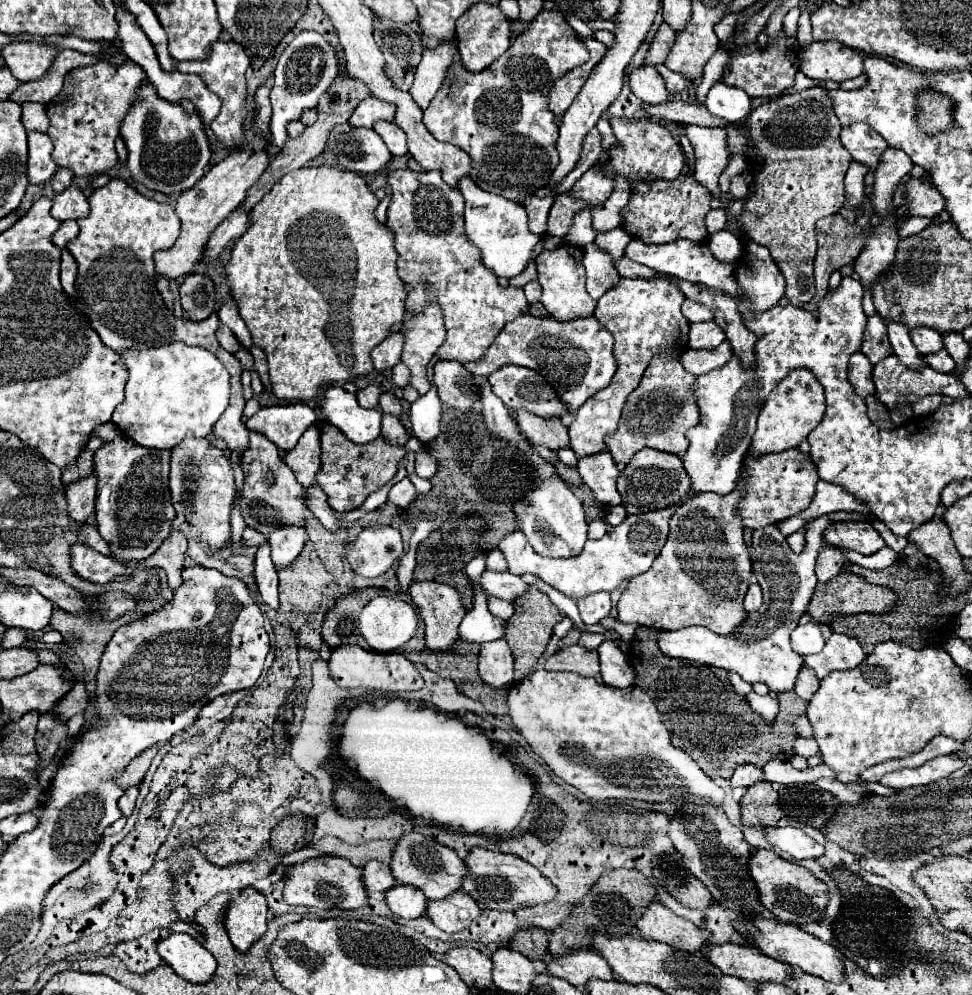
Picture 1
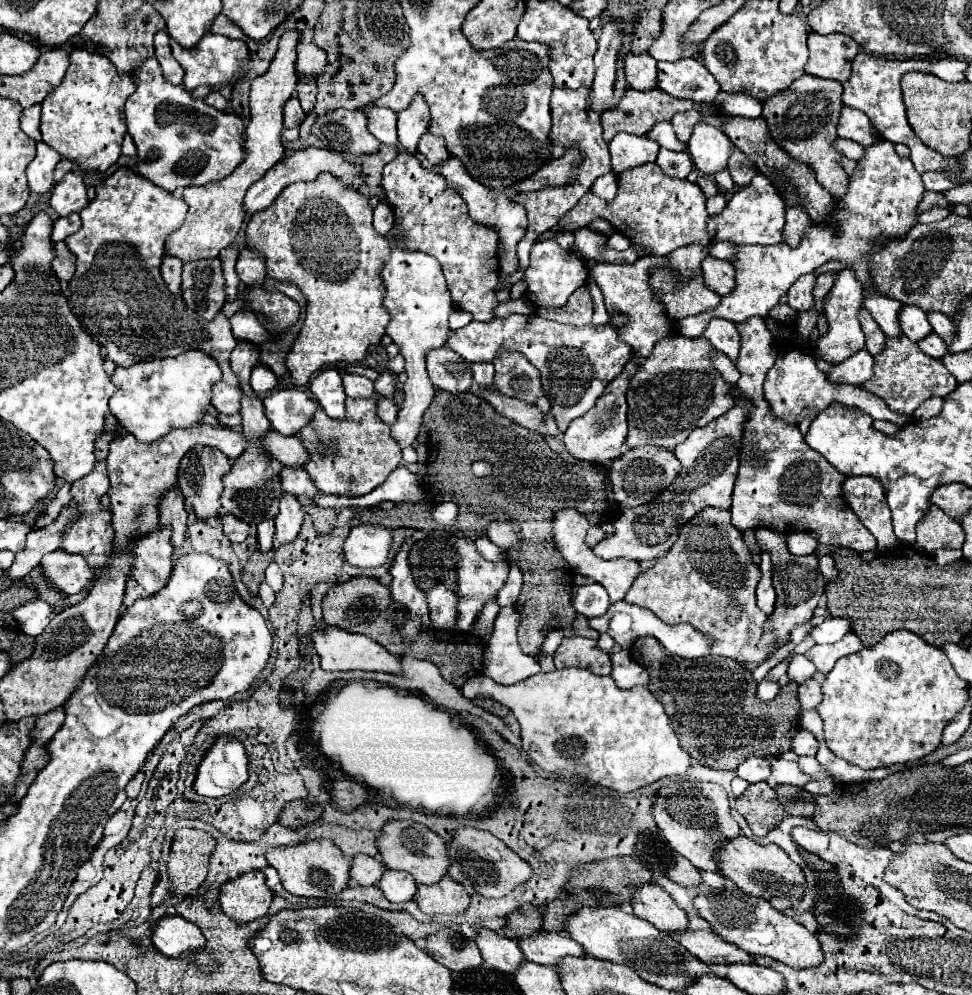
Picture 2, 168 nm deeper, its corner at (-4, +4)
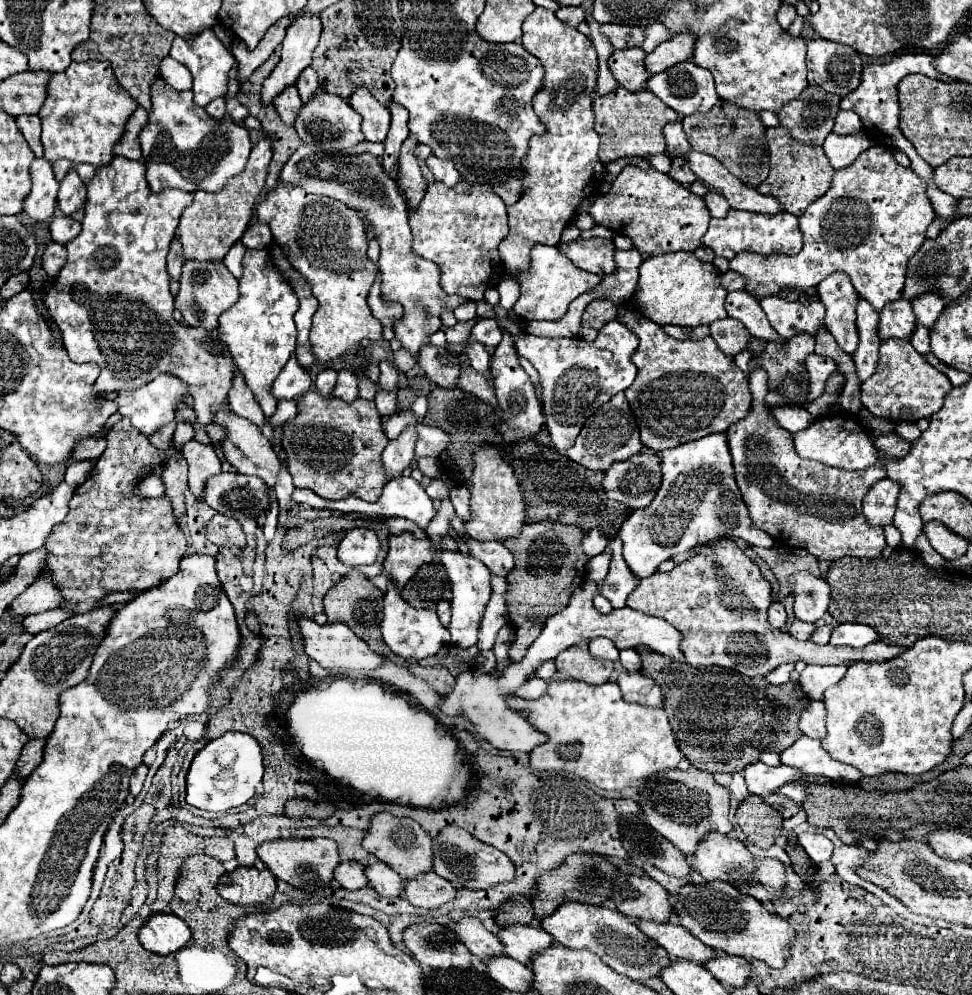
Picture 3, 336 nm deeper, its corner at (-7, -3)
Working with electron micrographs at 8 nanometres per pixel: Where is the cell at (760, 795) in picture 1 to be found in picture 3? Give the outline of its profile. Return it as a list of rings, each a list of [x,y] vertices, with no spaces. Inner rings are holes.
[[[749,795],[737,809],[737,823],[749,843],[759,849],[769,849],[781,835],[783,819],[761,797]]]

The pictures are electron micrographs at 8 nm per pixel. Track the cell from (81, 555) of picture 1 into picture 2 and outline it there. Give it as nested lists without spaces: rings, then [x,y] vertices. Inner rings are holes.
[[[58,548],[40,564],[50,582],[66,594],[78,594],[94,582],[94,570],[82,554],[70,554],[64,548]]]

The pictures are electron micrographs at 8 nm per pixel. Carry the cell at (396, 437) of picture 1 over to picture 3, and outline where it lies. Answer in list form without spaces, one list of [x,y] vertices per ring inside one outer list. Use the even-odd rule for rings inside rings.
[[[397,389],[393,391],[377,391],[375,405],[381,415],[393,415],[397,411]]]

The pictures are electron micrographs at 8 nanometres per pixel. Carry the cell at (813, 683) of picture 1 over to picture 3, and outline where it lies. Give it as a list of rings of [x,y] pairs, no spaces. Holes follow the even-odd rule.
[[[809,701],[809,705],[801,713],[799,727],[801,727],[803,735],[807,735],[811,739],[823,739],[827,735],[823,701]]]

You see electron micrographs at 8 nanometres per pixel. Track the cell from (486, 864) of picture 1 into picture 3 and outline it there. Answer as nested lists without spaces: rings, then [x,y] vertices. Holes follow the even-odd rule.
[[[447,825],[433,839],[433,871],[447,879],[453,887],[469,887],[469,889],[487,889],[495,883],[513,881],[515,865],[501,853],[499,849],[475,839],[461,827]]]

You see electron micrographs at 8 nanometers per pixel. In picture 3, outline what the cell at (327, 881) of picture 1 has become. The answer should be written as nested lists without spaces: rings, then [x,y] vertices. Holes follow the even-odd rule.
[[[275,839],[275,841],[265,841],[257,847],[259,859],[267,865],[267,869],[277,877],[287,881],[293,887],[305,889],[305,891],[315,891],[333,881],[333,869],[339,865],[339,855],[337,855],[337,845],[331,839]]]

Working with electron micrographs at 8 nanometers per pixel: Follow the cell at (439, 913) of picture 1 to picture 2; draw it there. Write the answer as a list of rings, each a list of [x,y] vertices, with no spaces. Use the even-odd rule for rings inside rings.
[[[446,876],[436,886],[418,886],[416,902],[426,916],[458,916],[470,906],[470,892]]]

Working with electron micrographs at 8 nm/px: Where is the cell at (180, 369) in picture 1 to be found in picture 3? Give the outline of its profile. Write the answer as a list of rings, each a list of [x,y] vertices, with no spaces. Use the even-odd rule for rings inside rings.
[[[161,373],[149,385],[119,393],[119,413],[129,417],[133,427],[137,427],[141,433],[151,435],[175,419],[175,405],[183,401],[183,393],[187,389],[189,387],[177,377]]]

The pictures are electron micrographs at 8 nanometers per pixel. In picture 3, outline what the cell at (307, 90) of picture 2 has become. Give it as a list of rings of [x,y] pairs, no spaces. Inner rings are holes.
[[[307,67],[303,69],[303,73],[299,75],[299,81],[295,83],[297,89],[299,89],[299,95],[303,101],[309,101],[313,95],[315,95],[315,89],[319,89],[319,83],[317,83],[317,73]]]

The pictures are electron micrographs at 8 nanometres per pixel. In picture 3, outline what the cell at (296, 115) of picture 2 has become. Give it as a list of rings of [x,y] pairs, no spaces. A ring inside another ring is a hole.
[[[289,85],[287,89],[283,89],[283,91],[275,97],[275,109],[277,109],[277,113],[281,115],[283,123],[287,123],[287,125],[293,125],[299,109],[301,109],[301,105],[303,105],[303,101],[301,101],[295,85]]]

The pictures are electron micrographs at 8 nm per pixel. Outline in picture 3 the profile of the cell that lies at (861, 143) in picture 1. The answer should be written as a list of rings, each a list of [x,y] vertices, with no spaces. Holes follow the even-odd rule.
[[[839,111],[835,117],[833,133],[847,135],[847,133],[859,133],[861,131],[861,119],[853,111]]]

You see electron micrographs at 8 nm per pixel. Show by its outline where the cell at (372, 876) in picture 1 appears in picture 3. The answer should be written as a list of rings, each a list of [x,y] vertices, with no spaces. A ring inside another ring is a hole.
[[[357,861],[339,863],[333,877],[343,889],[363,889],[363,887],[367,887],[367,877],[363,877],[363,865],[357,863]]]

